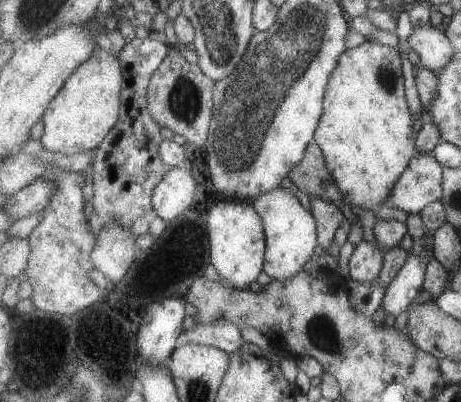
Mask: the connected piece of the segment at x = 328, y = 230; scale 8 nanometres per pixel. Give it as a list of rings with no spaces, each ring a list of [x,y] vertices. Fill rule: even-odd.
[[[308,195],[310,200],[310,209],[317,214],[317,222],[319,222],[319,244],[323,244],[323,248],[329,250],[331,242],[336,238],[336,232],[344,222],[345,214],[339,210],[333,202],[327,202],[319,196]]]

